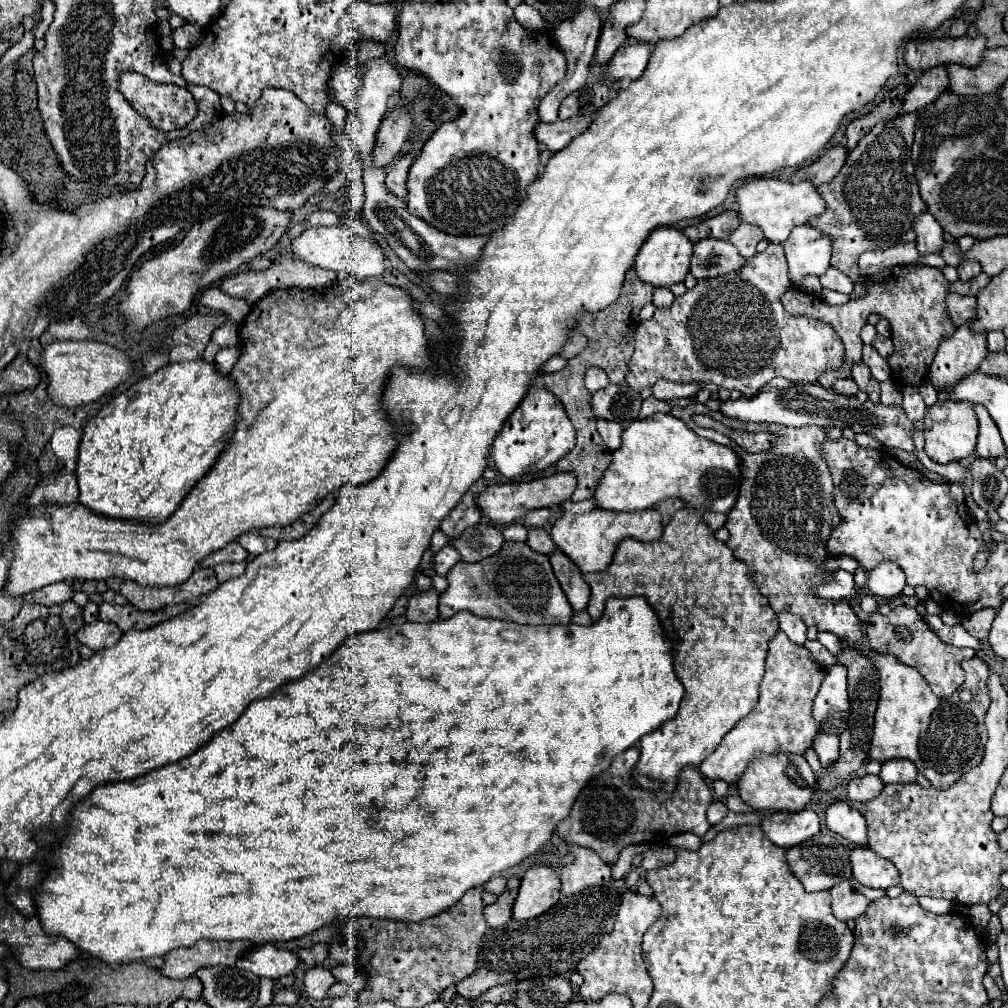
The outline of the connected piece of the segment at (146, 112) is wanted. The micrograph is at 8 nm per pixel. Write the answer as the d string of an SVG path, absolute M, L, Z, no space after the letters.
M127 72L119 78L119 90L129 100L129 104L141 116L145 116L151 122L151 126L157 128L157 130L169 132L169 130L175 130L175 128L183 128L197 114L197 104L193 100L191 92L187 88L175 86L175 84L157 84L157 82L147 80L145 76L139 76L135 72Z

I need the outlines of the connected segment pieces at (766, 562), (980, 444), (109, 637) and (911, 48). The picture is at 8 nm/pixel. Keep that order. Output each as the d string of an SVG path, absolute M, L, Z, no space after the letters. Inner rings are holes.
M691 404L685 408L673 406L671 416L683 420L695 434L735 448L741 462L741 488L735 502L735 508L727 514L725 528L729 530L729 540L725 542L733 556L745 562L753 574L759 592L769 600L775 612L791 612L805 620L807 626L817 626L837 634L845 644L855 646L863 640L859 618L853 608L841 600L823 600L811 592L811 584L829 580L827 572L821 568L827 554L827 540L833 528L841 522L839 512L833 504L833 480L829 466L823 458L821 444L827 440L825 428L807 426L807 428L779 428L765 426L745 432L771 432L779 436L777 444L765 452L749 454L743 448L735 446L727 436L715 430L697 428L691 420L693 414L703 414L703 404ZM805 552L821 552L821 556L805 558Z
M973 404L973 410L979 418L979 440L977 440L977 454L981 458L999 458L1005 456L1005 444L1001 438L997 424L989 416L989 412L981 404Z
M97 620L97 622L93 622L93 624L85 624L83 628L79 628L79 630L75 632L75 638L77 638L81 644L89 646L91 650L101 650L101 648L113 646L113 644L121 638L121 634L123 634L123 632L117 628L117 624Z
M935 38L923 42L909 42L905 48L905 64L915 72L925 72L927 68L941 64L963 64L975 66L981 62L981 54L985 50L985 38Z

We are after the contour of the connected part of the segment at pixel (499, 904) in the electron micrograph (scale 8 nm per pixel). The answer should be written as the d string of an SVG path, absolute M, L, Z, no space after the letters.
M509 876L507 878L507 888L503 890L503 894L499 894L497 902L485 906L483 916L485 916L485 920L491 928L497 928L499 924L505 924L505 922L511 920L511 908L513 908L513 900L517 896L519 884L521 884L519 876Z

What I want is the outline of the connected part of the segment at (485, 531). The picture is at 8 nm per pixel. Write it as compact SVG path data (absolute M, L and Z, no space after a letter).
M481 522L467 528L467 532L463 532L463 536L453 540L451 544L457 548L465 562L479 562L501 550L503 536L497 526Z

